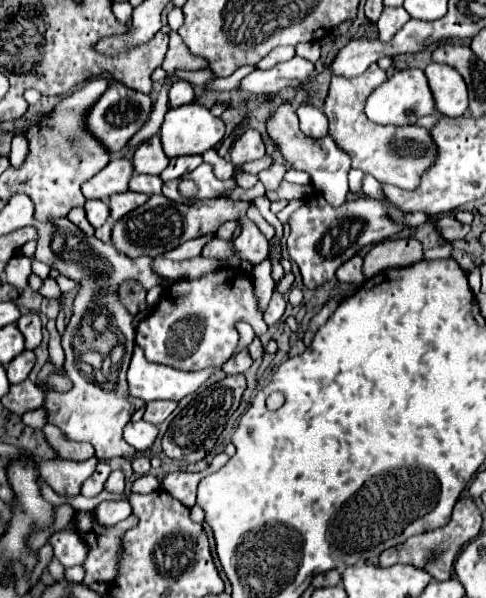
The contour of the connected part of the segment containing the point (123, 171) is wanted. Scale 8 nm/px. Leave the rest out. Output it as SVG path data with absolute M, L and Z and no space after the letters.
M112 158L106 168L94 174L86 184L82 184L82 192L88 200L108 200L112 194L120 194L128 190L128 180L134 168L126 158Z

